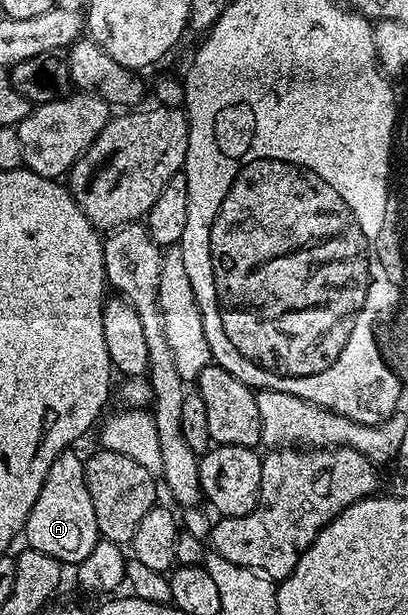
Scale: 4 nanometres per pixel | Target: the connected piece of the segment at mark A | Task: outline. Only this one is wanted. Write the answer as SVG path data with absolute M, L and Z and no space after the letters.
M69 450L54 458L54 466L50 466L46 482L42 482L42 490L26 518L22 533L23 539L28 539L27 547L50 554L50 558L64 566L80 564L102 539L94 518L94 502L90 502L90 490L86 490L85 457L74 453Z

